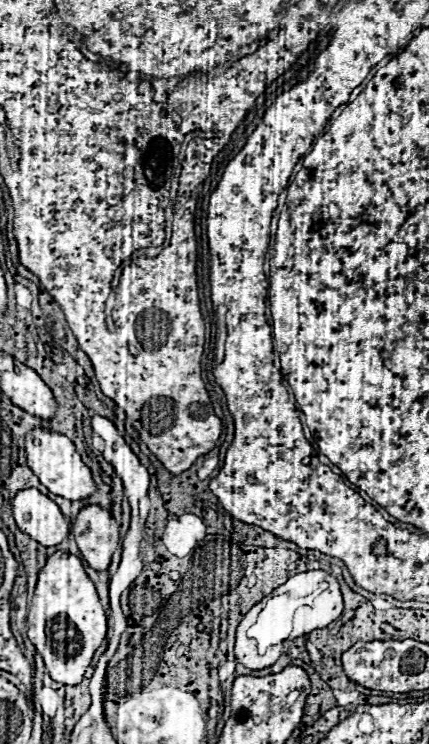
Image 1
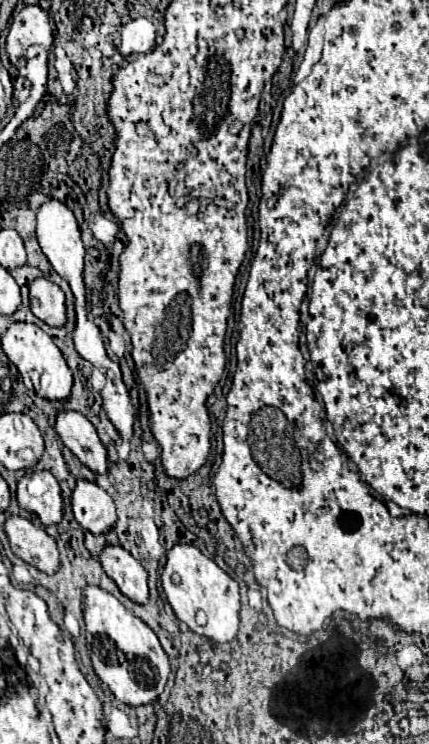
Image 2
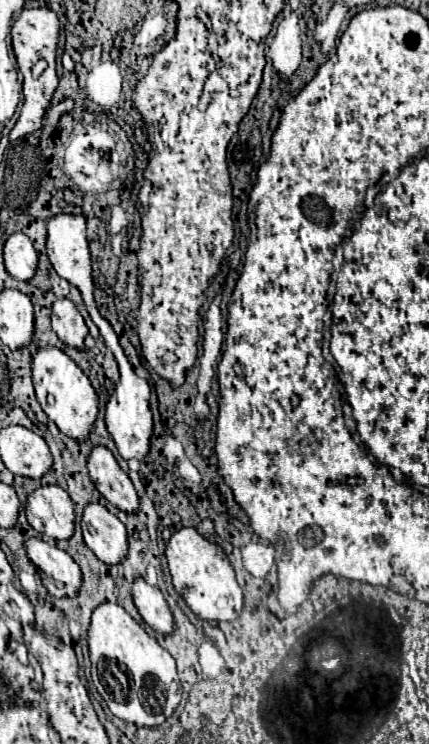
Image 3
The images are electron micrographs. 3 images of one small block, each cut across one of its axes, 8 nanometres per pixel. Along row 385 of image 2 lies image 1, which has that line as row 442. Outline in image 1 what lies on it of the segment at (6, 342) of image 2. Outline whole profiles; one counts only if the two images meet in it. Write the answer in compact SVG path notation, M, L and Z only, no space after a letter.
M34 428L32 432L28 432L24 446L26 446L28 466L40 478L42 486L46 486L52 494L68 498L68 500L82 500L82 498L88 498L96 490L90 468L82 462L72 440L68 440L66 436L52 432L48 428Z

